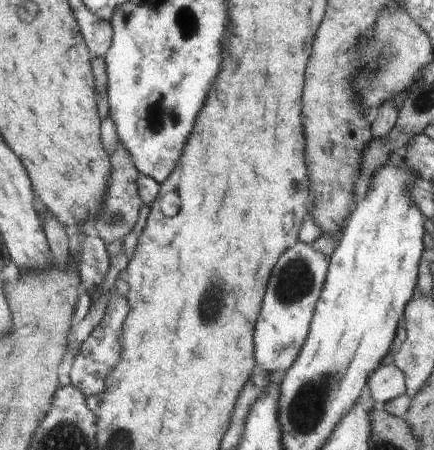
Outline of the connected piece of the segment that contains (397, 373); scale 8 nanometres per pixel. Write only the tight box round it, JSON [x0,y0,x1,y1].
[367,364,405,403]

